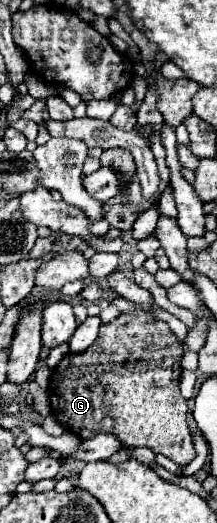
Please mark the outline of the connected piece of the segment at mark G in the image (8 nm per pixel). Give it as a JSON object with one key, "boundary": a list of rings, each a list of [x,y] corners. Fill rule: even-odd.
{"boundary":[[[132,311],[110,323],[102,323],[98,339],[84,353],[66,353],[52,371],[48,385],[50,413],[68,433],[82,439],[98,433],[112,433],[126,447],[148,447],[178,465],[188,465],[196,457],[196,451],[186,423],[188,403],[178,389],[182,353],[184,347],[178,337],[164,321],[154,319],[150,313]]]}

